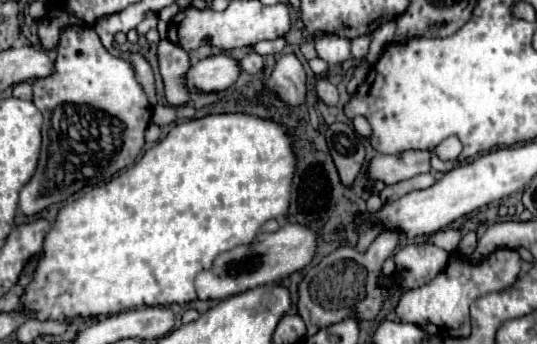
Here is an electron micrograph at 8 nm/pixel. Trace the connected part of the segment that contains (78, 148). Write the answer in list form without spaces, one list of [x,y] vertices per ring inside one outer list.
[[[70,27],[64,31],[58,51],[56,69],[52,75],[36,79],[34,105],[44,115],[42,125],[42,153],[34,177],[20,191],[20,211],[28,217],[40,213],[48,205],[60,203],[76,191],[108,181],[116,171],[132,165],[144,147],[144,131],[152,117],[152,105],[136,81],[134,65],[122,57],[112,55],[90,27]]]

